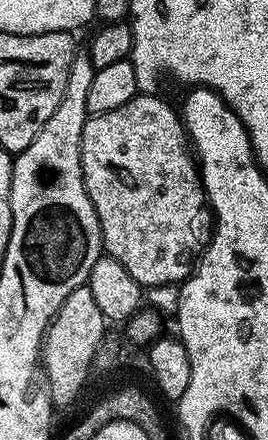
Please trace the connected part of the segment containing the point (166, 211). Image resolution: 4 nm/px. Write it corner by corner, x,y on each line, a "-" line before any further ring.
138,92
130,100
126,100
126,104
122,104
122,108
114,108
114,112
91,115
82,128
82,144
80,145
80,163
82,164
84,187
90,196
90,204
94,204
94,212
98,216
103,253
109,258
118,260
118,264
122,264
122,268
126,268
126,272
130,272
130,276
134,276
134,280
138,280
141,288
172,285
175,287
190,277
200,255
204,252
204,247
212,239
214,229
214,219
208,205
208,196
205,194
204,184
200,180
198,163
190,149
190,139
184,130
183,117
178,113
177,107
175,110
166,99
155,98
156,96
152,92

